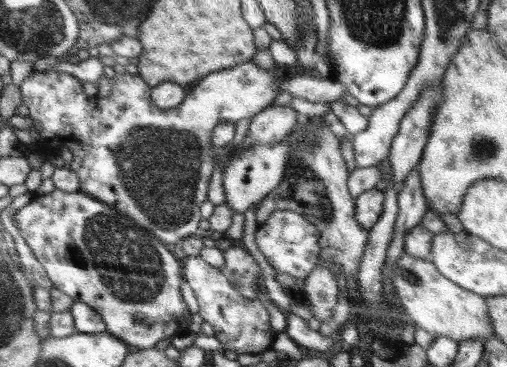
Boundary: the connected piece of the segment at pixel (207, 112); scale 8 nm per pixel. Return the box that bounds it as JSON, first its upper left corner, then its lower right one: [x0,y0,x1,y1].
[19,60,283,245]

